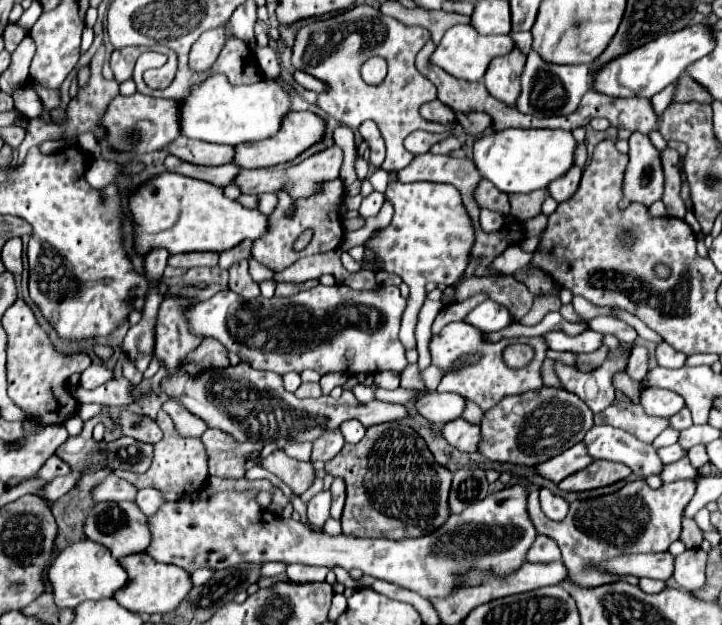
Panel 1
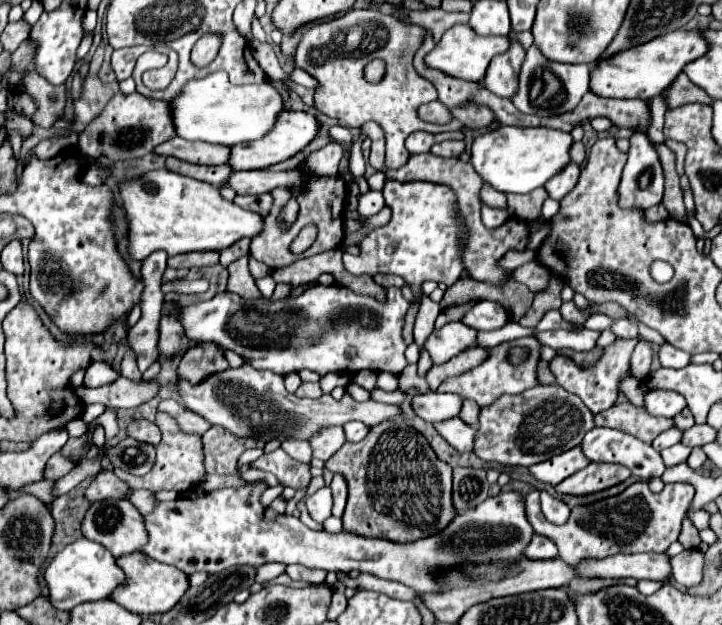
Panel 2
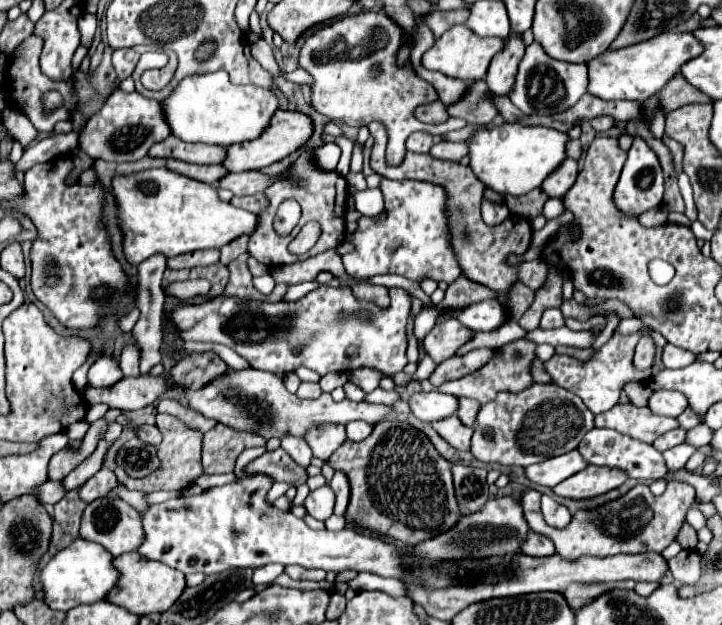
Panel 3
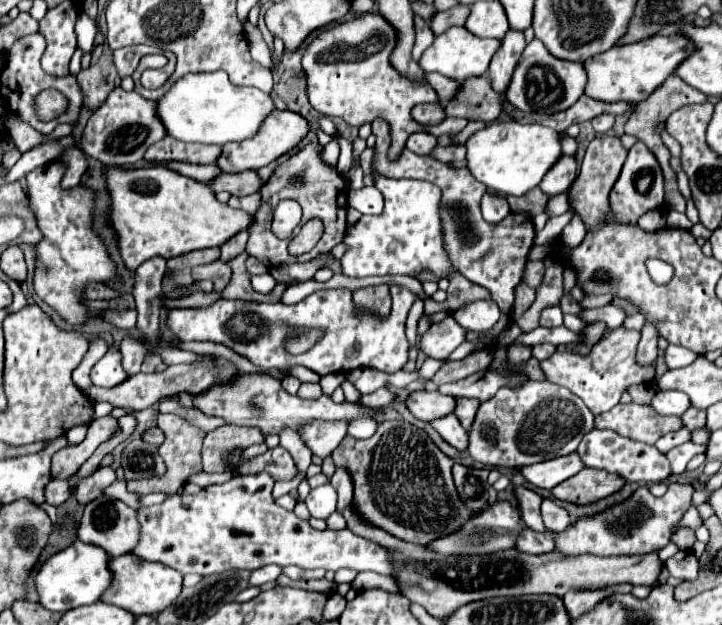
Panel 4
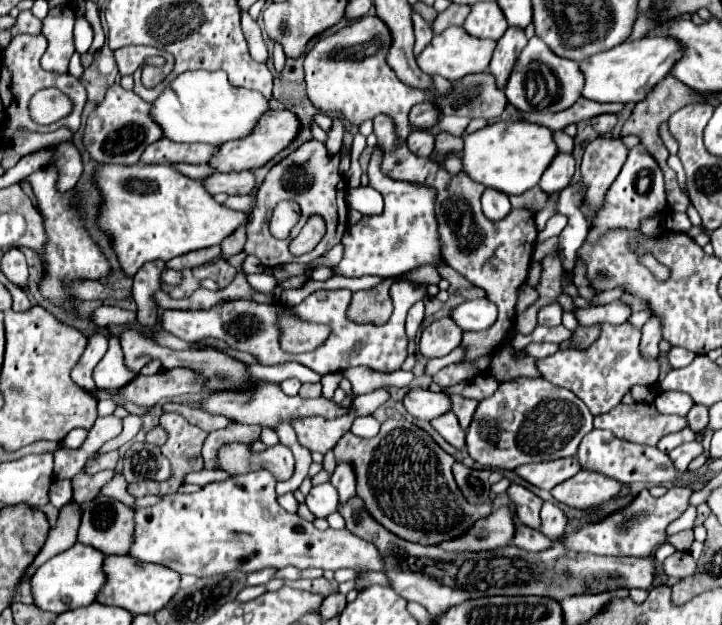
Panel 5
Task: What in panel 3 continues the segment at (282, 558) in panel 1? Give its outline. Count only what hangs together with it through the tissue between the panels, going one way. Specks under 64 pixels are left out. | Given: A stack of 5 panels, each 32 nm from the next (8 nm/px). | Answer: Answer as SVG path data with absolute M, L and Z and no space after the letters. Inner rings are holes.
M256 474L194 496L176 496L150 506L140 512L144 542L140 544L138 554L148 560L168 564L182 574L218 574L228 568L254 570L270 562L278 562L282 566L298 564L302 568L322 568L326 572L350 568L356 572L374 572L378 576L398 578L406 584L420 584L408 570L402 568L400 552L396 552L390 544L360 536L350 528L340 532L312 530L292 512L272 506L266 500L270 488L272 478ZM512 496L504 498L494 498L484 504L474 514L466 514L456 528L452 528L446 534L440 534L432 540L426 540L424 544L418 544L414 548L414 554L422 558L488 558L488 556L500 556L500 554L512 554L520 552L520 542L528 534L528 524L524 520L520 502L514 500Z

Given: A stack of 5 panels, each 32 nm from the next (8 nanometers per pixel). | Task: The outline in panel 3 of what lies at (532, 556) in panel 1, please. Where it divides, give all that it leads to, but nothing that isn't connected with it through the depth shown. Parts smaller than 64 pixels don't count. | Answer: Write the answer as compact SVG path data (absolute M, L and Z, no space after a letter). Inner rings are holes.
M530 530L526 540L520 544L520 552L528 554L528 556L550 556L550 554L556 554L556 548L550 538Z

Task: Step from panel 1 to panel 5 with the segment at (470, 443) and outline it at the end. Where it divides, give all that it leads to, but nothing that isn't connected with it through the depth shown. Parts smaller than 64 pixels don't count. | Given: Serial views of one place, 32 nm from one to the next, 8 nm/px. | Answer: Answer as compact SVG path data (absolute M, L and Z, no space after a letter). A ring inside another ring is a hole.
M446 412L446 414L438 416L438 418L434 418L430 424L438 430L438 434L446 442L450 442L456 448L464 448L464 430L460 428L460 424L458 424L458 420L456 420L456 416L452 412Z

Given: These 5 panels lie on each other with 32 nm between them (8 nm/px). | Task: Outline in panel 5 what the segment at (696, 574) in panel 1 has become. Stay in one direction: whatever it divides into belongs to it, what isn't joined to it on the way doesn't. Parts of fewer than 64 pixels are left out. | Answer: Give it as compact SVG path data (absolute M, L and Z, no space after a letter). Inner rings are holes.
M674 552L672 556L668 556L662 562L662 570L672 576L672 578L684 578L684 576L692 576L696 572L696 562L688 552Z

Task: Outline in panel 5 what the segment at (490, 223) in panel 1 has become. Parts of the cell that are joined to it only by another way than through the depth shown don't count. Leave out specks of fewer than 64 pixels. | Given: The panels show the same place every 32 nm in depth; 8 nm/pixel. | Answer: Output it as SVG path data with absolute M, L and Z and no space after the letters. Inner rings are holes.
M486 188L482 194L482 210L490 220L502 220L508 212L510 212L510 200L508 194L494 190L494 188Z

